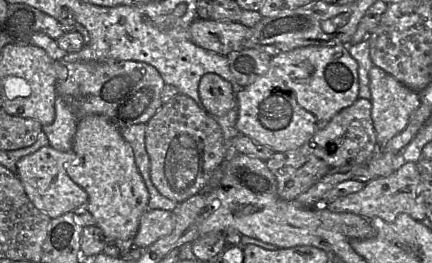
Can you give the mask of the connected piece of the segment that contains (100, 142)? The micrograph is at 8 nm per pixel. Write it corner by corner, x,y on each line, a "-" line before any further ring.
101,115
78,120
72,151
76,159
66,168
67,175
88,194
88,209
105,237
133,239
140,218
148,210
149,192
141,176
130,144
121,131

